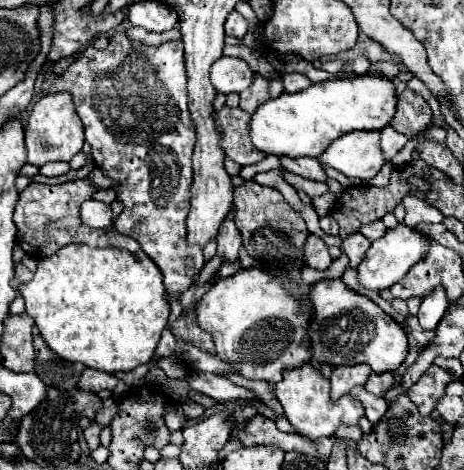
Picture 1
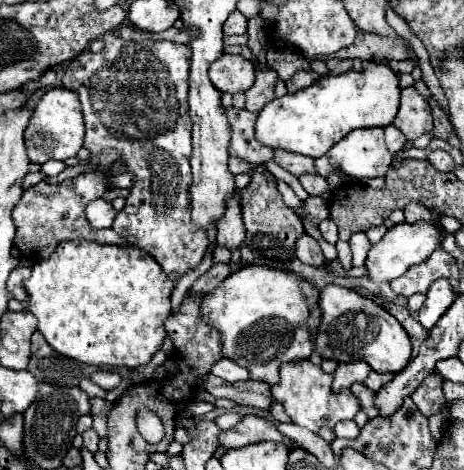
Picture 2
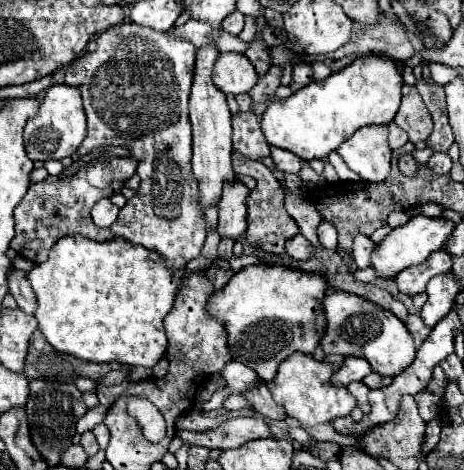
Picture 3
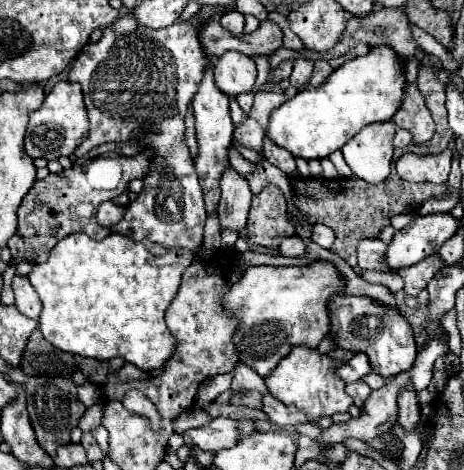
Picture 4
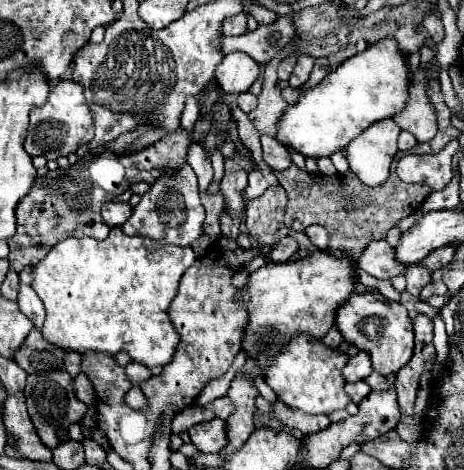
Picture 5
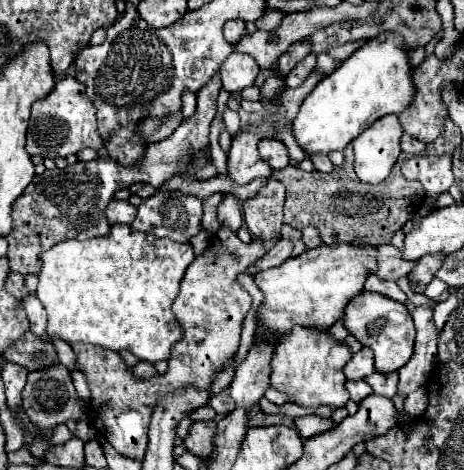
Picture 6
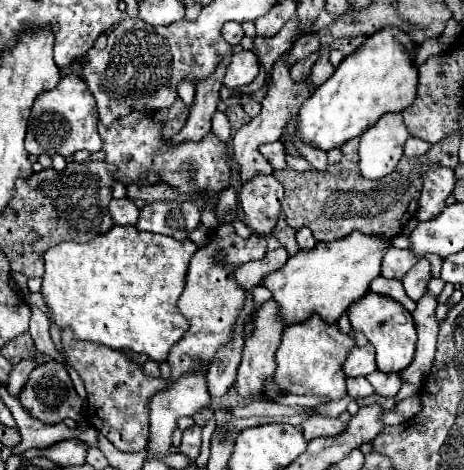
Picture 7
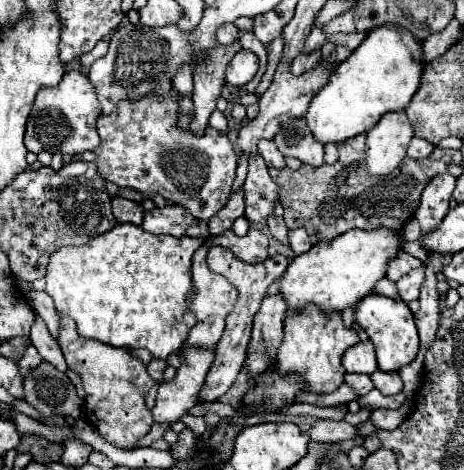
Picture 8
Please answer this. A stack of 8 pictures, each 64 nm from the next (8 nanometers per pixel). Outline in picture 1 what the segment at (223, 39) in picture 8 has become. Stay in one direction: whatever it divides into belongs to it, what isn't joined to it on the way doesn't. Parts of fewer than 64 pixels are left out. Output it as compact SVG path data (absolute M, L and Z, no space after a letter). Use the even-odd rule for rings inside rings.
M234 10L228 18L226 18L226 24L224 24L224 30L226 30L226 36L236 36L236 38L242 38L248 30L248 22Z

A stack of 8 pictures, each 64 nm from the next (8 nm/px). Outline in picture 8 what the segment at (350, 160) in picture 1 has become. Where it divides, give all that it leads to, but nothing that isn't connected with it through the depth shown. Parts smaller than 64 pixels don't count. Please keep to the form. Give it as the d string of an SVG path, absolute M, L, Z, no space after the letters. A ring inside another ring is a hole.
M388 112L366 134L366 168L372 176L390 174L406 156L406 146L414 136L406 112Z

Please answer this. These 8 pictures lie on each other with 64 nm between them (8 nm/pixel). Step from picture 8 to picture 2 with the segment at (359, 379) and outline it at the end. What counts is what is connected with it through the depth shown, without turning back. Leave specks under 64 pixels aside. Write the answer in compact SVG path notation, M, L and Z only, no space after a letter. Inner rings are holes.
M354 384L350 390L354 392L354 396L358 396L358 400L362 404L362 410L368 414L368 418L376 418L380 414L378 406L374 404L374 400L376 400L374 392L370 392L364 384Z

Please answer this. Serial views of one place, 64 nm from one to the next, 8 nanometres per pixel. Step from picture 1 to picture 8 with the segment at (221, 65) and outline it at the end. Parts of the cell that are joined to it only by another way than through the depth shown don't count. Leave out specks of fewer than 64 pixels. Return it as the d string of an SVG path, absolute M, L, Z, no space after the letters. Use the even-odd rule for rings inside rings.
M240 50L226 70L226 82L230 86L244 86L248 84L258 72L258 58L250 50Z

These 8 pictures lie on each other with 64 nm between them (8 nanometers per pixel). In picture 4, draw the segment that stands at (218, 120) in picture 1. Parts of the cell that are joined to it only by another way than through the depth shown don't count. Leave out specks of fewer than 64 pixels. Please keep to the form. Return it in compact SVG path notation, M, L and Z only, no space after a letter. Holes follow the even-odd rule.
M246 118L242 124L238 124L234 128L234 140L238 144L242 144L244 148L250 148L254 152L262 152L264 150L264 138L266 132L262 130L262 126L254 120L254 118Z

